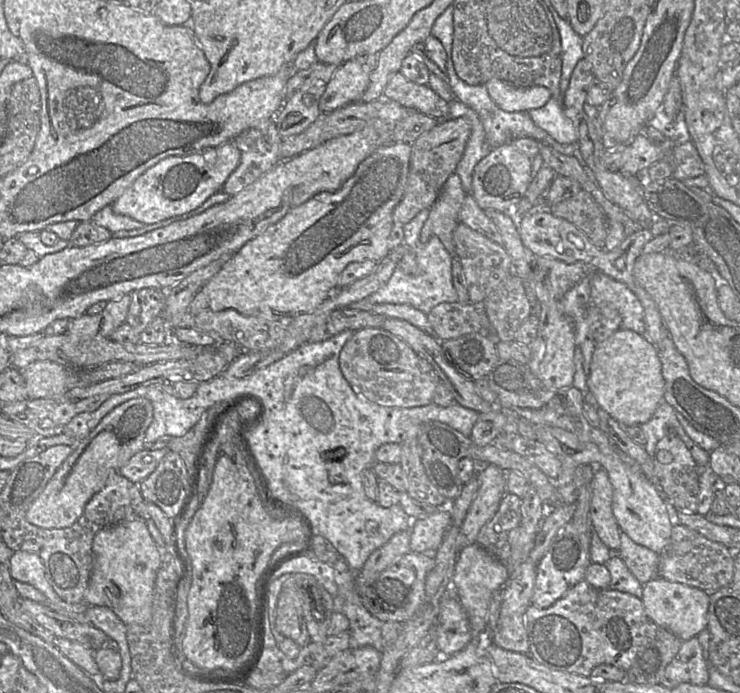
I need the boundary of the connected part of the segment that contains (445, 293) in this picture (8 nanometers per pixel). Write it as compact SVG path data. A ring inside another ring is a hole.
M430 208L423 209L410 222L403 225L403 242L409 251L415 254L420 273L414 275L407 274L397 264L386 284L367 297L372 304L406 304L428 314L441 303L458 301L458 295L452 283L452 257L436 235L433 235L427 243L422 243L420 240L422 227L429 214Z

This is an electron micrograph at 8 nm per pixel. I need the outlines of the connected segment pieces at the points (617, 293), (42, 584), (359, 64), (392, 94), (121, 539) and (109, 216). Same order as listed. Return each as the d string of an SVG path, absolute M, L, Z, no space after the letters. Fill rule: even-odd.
M600 271L590 277L590 301L595 306L612 306L621 316L620 328L645 333L644 309L636 295L622 282Z
M13 552L9 570L11 577L19 582L35 587L47 599L48 607L53 611L61 611L69 603L64 602L53 590L47 579L47 573L41 558L33 552Z
M378 54L357 56L337 68L320 98L319 108L322 113L333 112L349 103L361 100L370 82L370 75L377 67Z
M400 71L390 78L384 89L383 98L438 120L448 117L447 101L443 100L428 85L420 85L408 80Z
M144 519L125 520L102 528L92 541L92 572L84 601L88 605L110 608L126 625L150 625L161 551Z
M109 204L99 210L91 221L108 229L113 238L124 238L140 236L152 230L165 227L169 225L169 222L177 218L178 216L174 216L160 222L145 225L129 216L114 213L111 204Z

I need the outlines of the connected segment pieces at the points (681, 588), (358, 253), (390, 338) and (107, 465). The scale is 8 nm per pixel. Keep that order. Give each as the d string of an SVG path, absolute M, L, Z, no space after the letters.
M657 577L643 585L641 601L649 621L669 630L682 641L707 628L709 593L704 590Z
M394 142L383 145L365 158L357 167L355 173L341 186L333 192L321 192L304 202L303 204L288 211L278 222L268 226L256 237L248 241L242 248L232 254L220 271L206 282L206 293L209 297L209 308L212 311L220 312L226 309L235 309L246 316L255 316L269 321L289 321L294 316L301 313L313 312L318 308L337 287L339 275L351 262L373 260L380 262L387 257L390 252L388 237L390 236L393 222L393 211L402 199L409 172L409 162L411 154L411 144L407 142Z
M363 328L354 333L340 352L341 372L355 393L384 407L413 408L433 403L436 387L441 383L433 367L402 339L382 328Z
M143 397L130 399L108 413L90 434L80 441L76 450L62 463L46 484L43 491L32 502L26 512L29 523L45 528L67 528L83 514L88 501L105 485L109 475L120 473L120 468L137 452L144 449L146 431L153 420L153 405Z

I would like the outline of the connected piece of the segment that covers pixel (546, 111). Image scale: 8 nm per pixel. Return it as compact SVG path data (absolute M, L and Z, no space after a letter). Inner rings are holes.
M551 96L548 102L537 109L532 109L528 111L533 122L541 129L546 131L555 141L560 144L576 144L577 151L577 133L572 122L565 116L562 108L562 98L556 98Z

